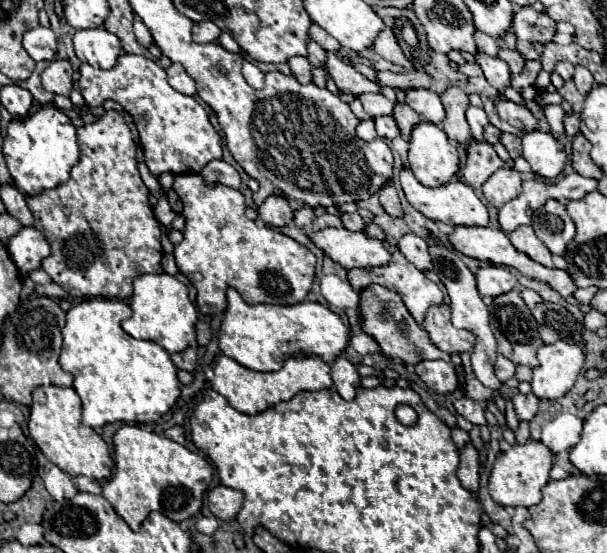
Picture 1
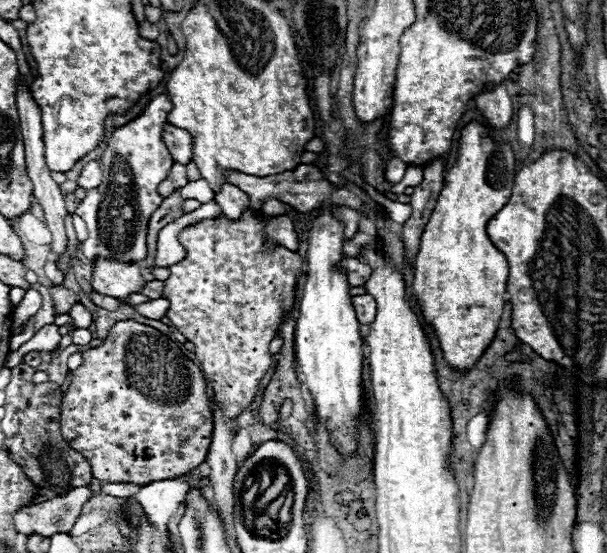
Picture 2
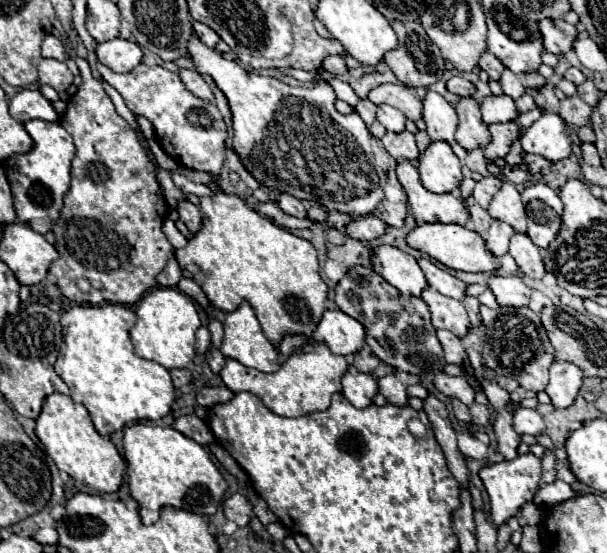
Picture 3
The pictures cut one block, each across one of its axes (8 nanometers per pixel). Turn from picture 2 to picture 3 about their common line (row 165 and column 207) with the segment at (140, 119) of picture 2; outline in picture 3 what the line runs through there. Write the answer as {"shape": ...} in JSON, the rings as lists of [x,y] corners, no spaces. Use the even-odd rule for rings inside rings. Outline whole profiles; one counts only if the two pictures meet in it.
{"shape":[[[96,62],[96,70],[110,86],[114,86],[122,94],[126,106],[134,114],[146,116],[152,122],[158,144],[170,158],[176,160],[176,164],[200,172],[220,174],[228,130],[222,120],[222,114],[212,102],[200,100],[198,96],[188,92],[178,74],[164,70],[160,66],[150,68],[146,64],[138,64],[134,70],[118,74],[112,72],[108,66]]]}

